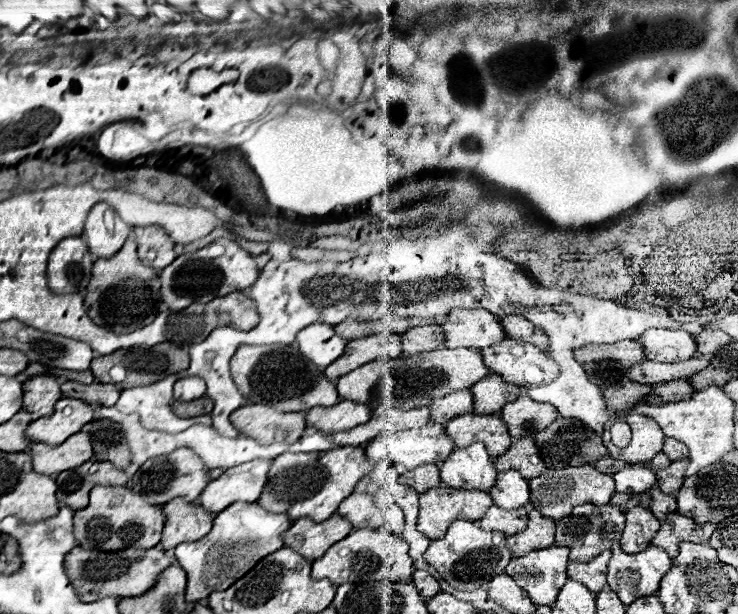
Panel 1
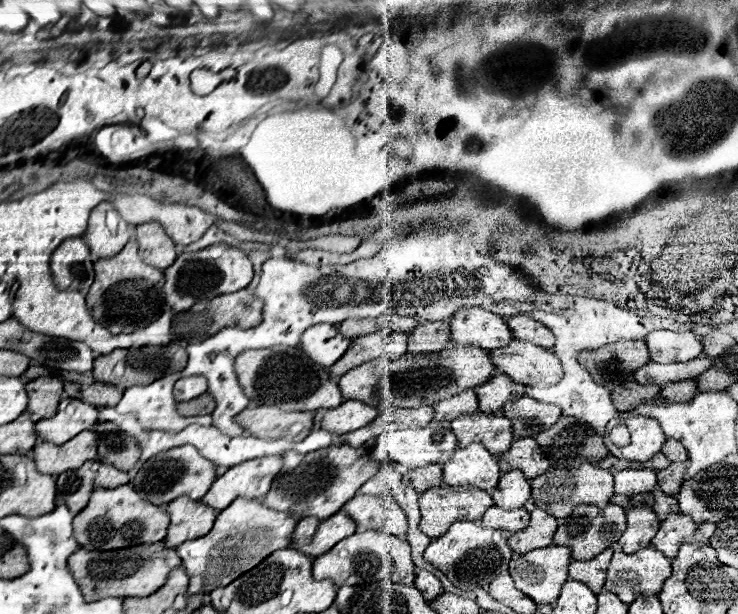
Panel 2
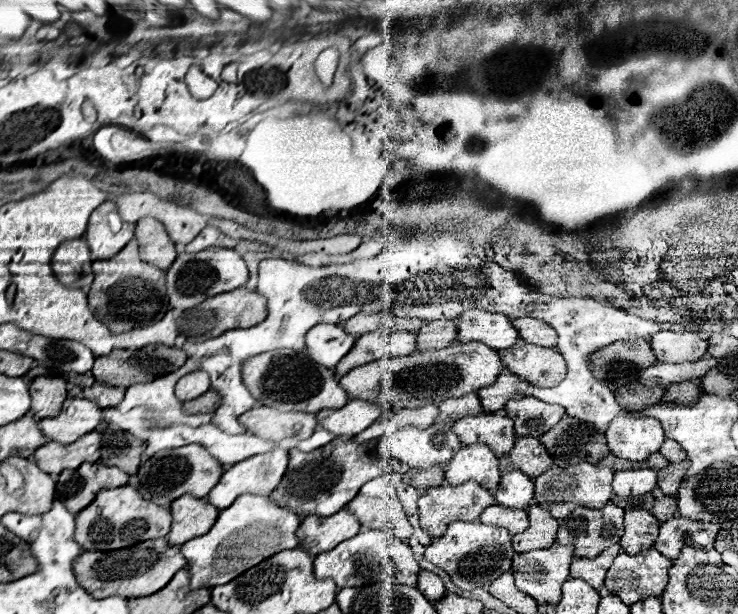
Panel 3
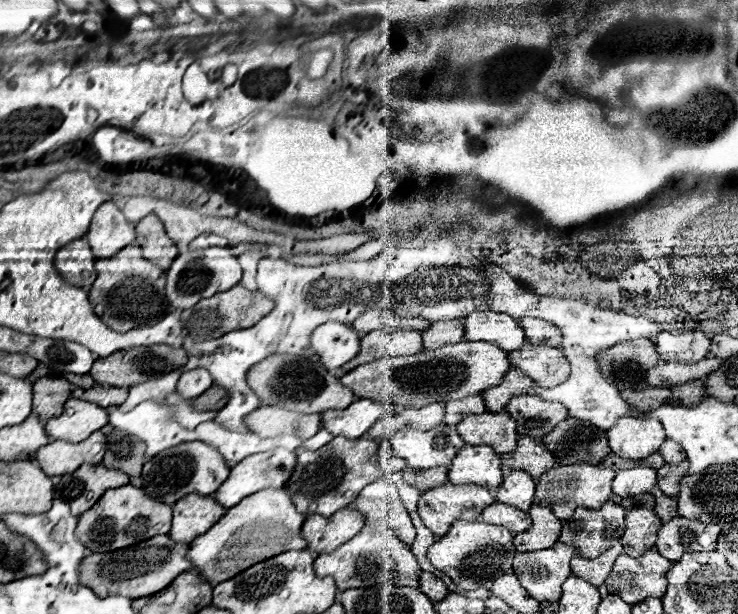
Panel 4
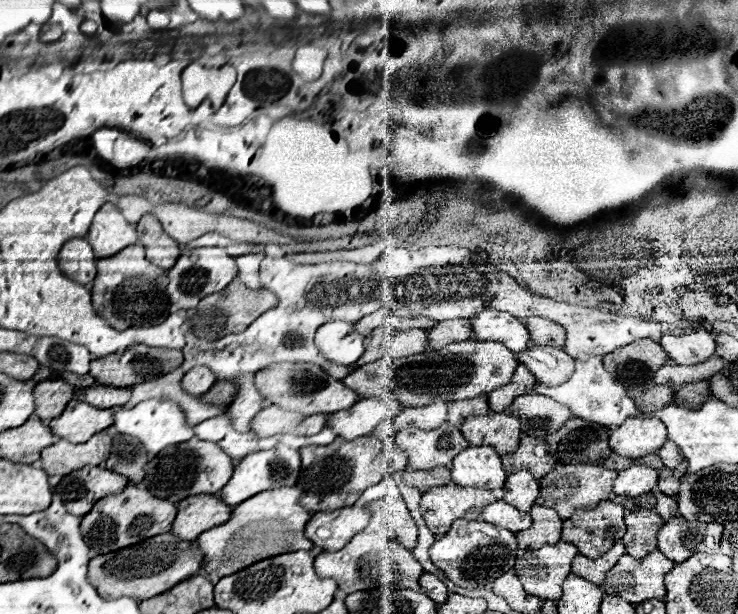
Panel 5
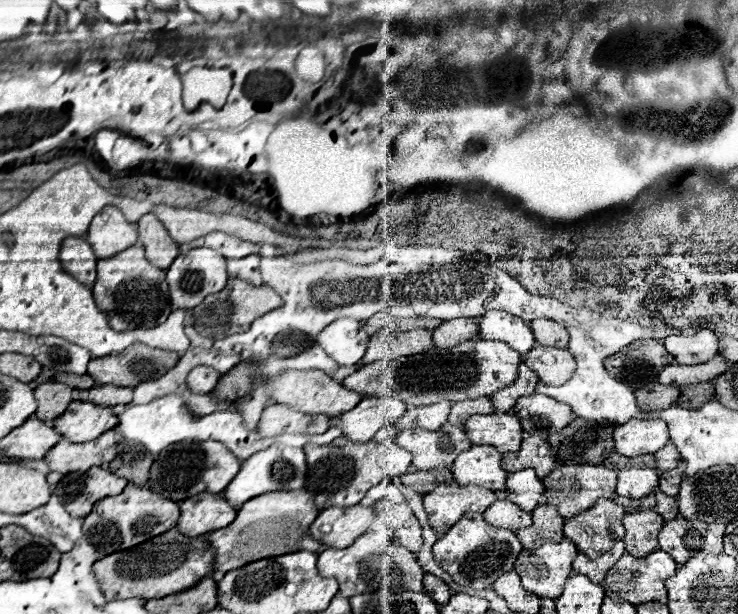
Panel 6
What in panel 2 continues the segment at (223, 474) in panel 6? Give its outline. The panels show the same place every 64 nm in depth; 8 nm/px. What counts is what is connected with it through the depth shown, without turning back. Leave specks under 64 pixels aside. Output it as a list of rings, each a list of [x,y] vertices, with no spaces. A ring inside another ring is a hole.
[[[186,444],[186,446],[172,448],[172,450],[152,456],[138,470],[138,474],[134,478],[134,488],[142,494],[144,500],[148,500],[152,504],[168,504],[180,496],[200,500],[210,490],[214,480],[216,480],[216,466],[208,458],[204,458],[194,446]]]

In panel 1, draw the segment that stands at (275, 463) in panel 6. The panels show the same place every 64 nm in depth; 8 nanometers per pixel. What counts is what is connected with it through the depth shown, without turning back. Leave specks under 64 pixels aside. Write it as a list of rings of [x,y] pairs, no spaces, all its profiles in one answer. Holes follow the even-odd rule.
[[[252,460],[234,468],[228,468],[220,478],[212,480],[202,496],[198,498],[198,504],[206,510],[220,512],[228,508],[232,502],[256,502],[266,486],[268,470],[272,466],[272,460]]]

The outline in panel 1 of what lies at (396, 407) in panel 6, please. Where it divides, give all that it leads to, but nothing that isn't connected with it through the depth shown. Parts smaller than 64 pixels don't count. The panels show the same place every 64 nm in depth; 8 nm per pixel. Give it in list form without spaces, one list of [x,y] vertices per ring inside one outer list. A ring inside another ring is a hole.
[[[342,400],[340,404],[330,406],[330,408],[316,406],[308,410],[306,420],[308,420],[308,426],[332,434],[332,432],[352,430],[360,424],[366,424],[370,418],[372,418],[372,410],[366,404]]]

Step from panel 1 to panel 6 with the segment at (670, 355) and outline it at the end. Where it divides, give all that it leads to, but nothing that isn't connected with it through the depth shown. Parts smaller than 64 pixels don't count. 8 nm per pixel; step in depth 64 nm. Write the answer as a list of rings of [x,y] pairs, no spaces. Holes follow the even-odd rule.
[[[708,328],[692,336],[680,336],[680,334],[668,336],[664,340],[664,346],[668,346],[668,352],[676,358],[678,364],[682,365],[702,364],[718,354],[718,338]]]

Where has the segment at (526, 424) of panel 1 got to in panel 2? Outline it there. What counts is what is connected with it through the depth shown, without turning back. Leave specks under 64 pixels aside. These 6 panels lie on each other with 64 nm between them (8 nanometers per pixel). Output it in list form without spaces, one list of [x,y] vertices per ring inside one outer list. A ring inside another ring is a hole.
[[[524,396],[516,402],[508,402],[504,406],[504,414],[512,418],[514,438],[536,438],[542,430],[548,430],[548,426],[552,426],[562,416],[562,408]]]

